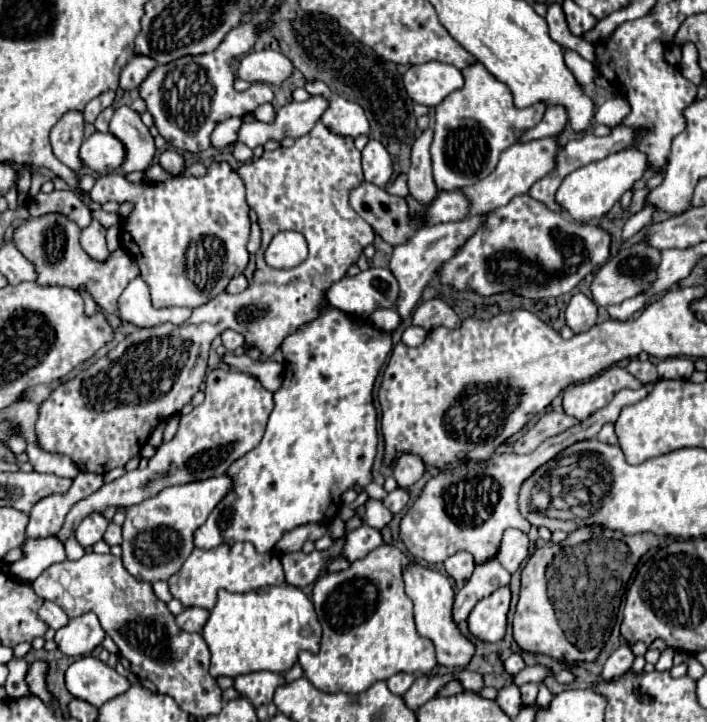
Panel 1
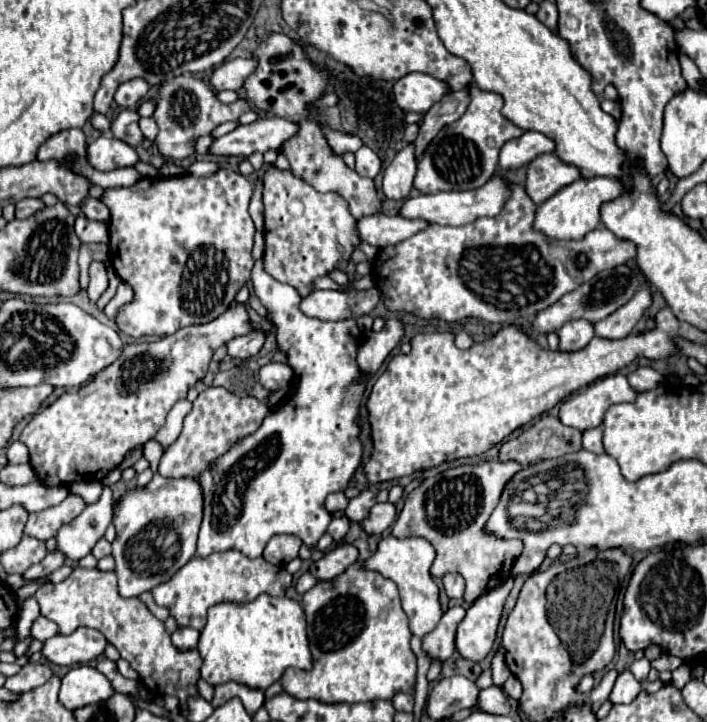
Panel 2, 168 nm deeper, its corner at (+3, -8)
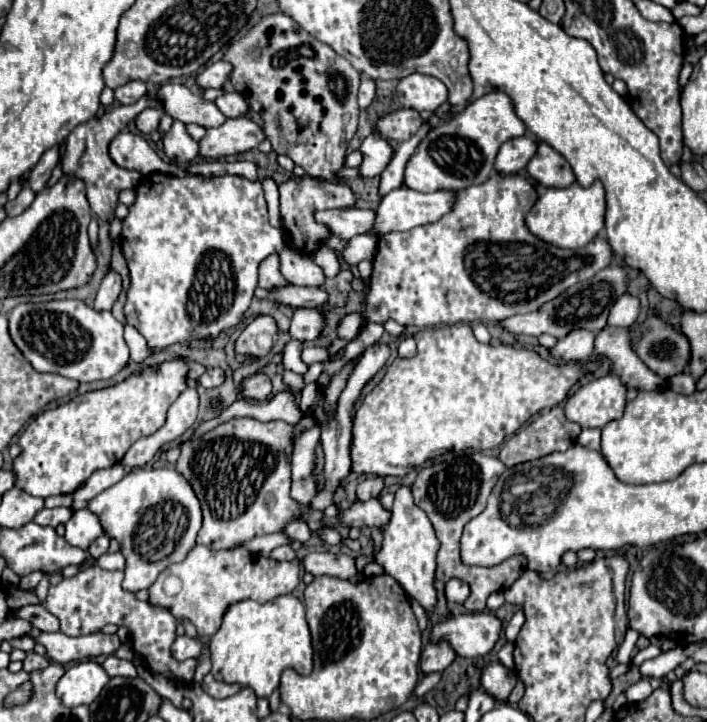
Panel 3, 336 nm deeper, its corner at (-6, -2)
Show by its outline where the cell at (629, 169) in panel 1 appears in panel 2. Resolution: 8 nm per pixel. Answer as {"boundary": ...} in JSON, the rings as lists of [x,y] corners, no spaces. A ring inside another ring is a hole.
{"boundary":[[[593,176],[593,178],[579,178],[573,184],[561,188],[555,196],[545,200],[537,208],[535,228],[545,232],[549,238],[557,240],[581,240],[587,232],[595,230],[601,224],[601,206],[619,198],[623,194],[623,182],[619,178],[609,176]]]}

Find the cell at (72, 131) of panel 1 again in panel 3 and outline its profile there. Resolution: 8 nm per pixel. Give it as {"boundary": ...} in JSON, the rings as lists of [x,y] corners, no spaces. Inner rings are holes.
{"boundary":[[[58,146],[50,148],[42,158],[40,162],[30,170],[30,178],[28,178],[28,186],[34,190],[34,192],[40,192],[42,188],[46,188],[48,180],[50,180],[50,174],[54,170],[58,162]]]}

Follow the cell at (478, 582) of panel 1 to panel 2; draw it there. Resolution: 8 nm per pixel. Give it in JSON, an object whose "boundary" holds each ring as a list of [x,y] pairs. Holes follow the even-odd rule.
{"boundary":[[[453,606],[443,614],[437,628],[429,636],[425,636],[423,650],[433,660],[447,660],[455,652],[455,632],[463,618],[465,618],[465,608]]]}

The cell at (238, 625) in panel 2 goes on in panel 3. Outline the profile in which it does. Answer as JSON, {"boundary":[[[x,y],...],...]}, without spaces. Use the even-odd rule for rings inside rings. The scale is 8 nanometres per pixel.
{"boundary":[[[284,594],[264,604],[254,600],[232,604],[224,614],[220,630],[210,638],[210,652],[212,676],[218,682],[252,688],[258,698],[270,698],[286,668],[302,676],[312,670],[312,642],[304,604],[294,594]]]}

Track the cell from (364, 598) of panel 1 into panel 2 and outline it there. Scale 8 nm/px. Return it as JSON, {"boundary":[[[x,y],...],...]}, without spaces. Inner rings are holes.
{"boundary":[[[355,562],[353,566],[349,566],[343,574],[335,576],[333,580],[325,580],[325,582],[317,582],[309,592],[303,594],[303,610],[305,610],[305,616],[307,616],[307,636],[309,636],[309,646],[311,646],[311,654],[313,654],[313,668],[311,670],[285,670],[281,682],[285,684],[285,692],[289,692],[291,696],[295,698],[301,698],[301,700],[307,700],[307,698],[313,698],[313,700],[319,700],[319,702],[327,702],[327,704],[335,704],[335,702],[349,702],[349,704],[355,704],[355,702],[369,702],[369,700],[377,700],[377,698],[383,698],[383,700],[391,700],[395,692],[411,692],[415,688],[415,672],[417,672],[417,658],[411,650],[411,630],[409,630],[409,618],[407,614],[403,612],[401,608],[401,602],[399,602],[399,592],[397,592],[397,586],[383,578],[379,572],[375,570],[367,570],[363,568],[363,562]]]}

